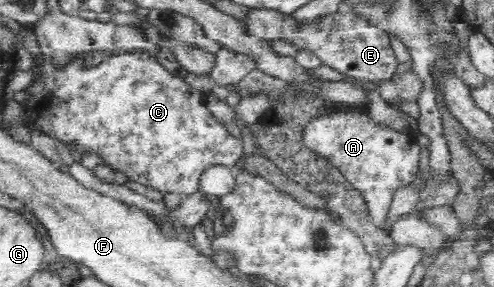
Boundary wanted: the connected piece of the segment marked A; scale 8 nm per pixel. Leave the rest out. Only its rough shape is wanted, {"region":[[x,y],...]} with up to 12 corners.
{"region":[[363,110],[326,115],[304,143],[365,199],[380,232],[420,147]]}

